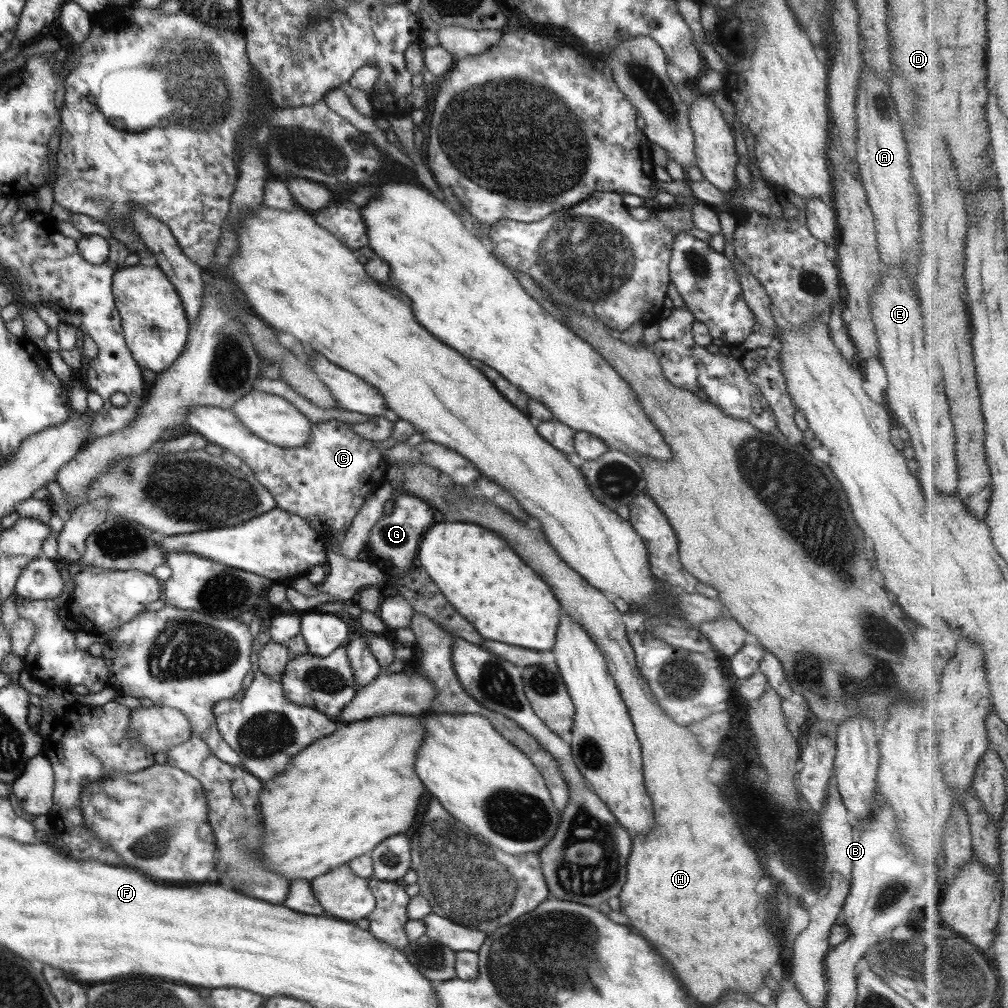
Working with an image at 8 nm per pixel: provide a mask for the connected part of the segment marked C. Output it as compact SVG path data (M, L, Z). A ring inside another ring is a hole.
M194 406L186 414L186 422L195 433L210 444L232 452L245 466L251 469L254 482L259 483L273 497L275 506L289 514L296 514L318 534L321 542L330 541L331 538L343 534L352 523L352 518L361 508L366 496L369 496L381 483L385 482L383 476L387 463L381 456L377 447L371 441L355 434L352 423L338 420L326 420L312 423L308 442L297 448L279 448L274 444L257 438L246 426L243 426L231 410L223 410L214 406Z

